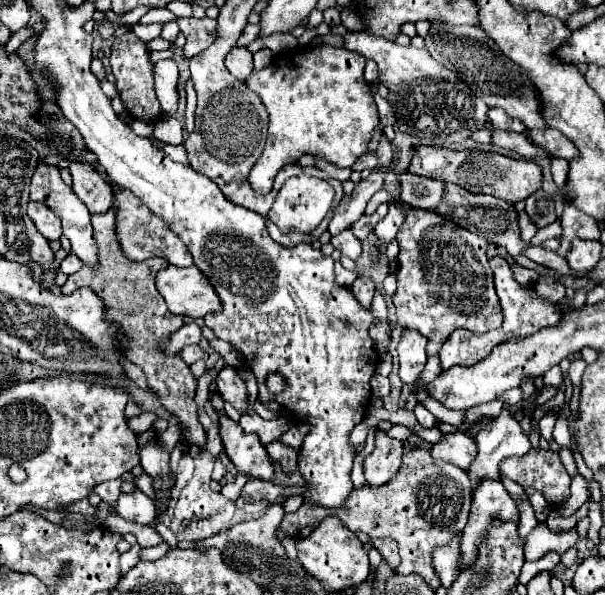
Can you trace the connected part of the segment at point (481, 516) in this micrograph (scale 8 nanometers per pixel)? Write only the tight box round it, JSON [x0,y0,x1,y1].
[458,480,520,574]

